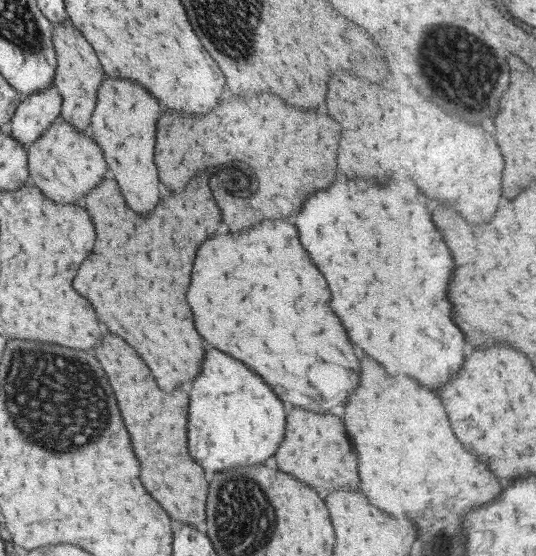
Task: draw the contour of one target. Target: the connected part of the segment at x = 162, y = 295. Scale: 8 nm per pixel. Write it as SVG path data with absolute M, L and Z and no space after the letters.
M205 171L195 177L183 193L169 195L165 201L159 201L153 215L145 219L129 211L113 179L103 179L103 183L85 199L85 207L97 229L97 243L87 259L91 265L79 271L73 287L93 303L97 317L101 317L113 333L117 333L137 349L139 357L143 357L143 361L149 365L155 379L159 381L161 389L165 391L173 391L183 383L191 383L199 375L201 361L205 357L203 339L195 331L191 309L185 303L185 291L193 269L193 249L197 249L197 241L201 241L201 237L215 235L219 229L219 209L213 203L213 197L209 197L209 173Z

